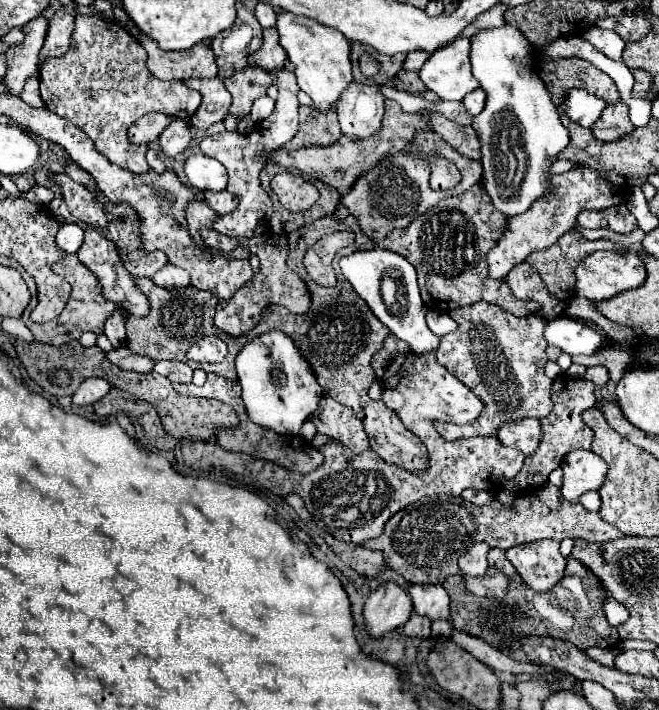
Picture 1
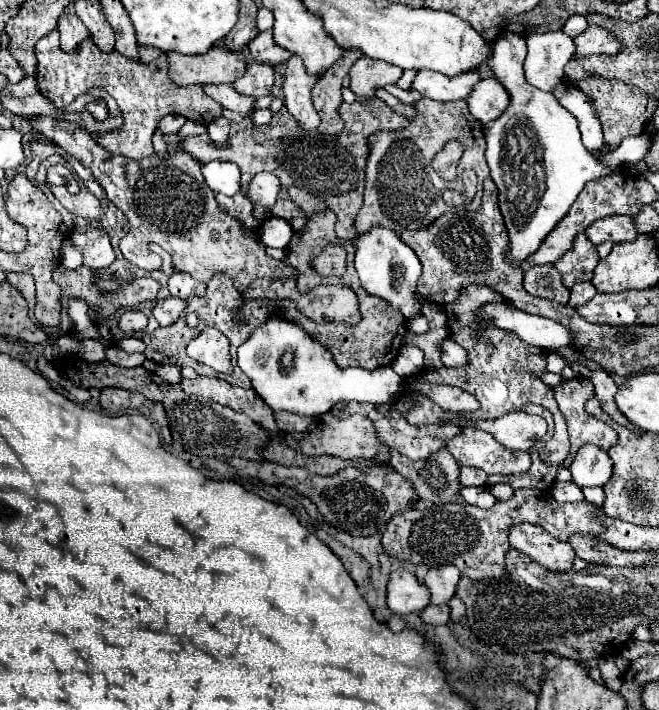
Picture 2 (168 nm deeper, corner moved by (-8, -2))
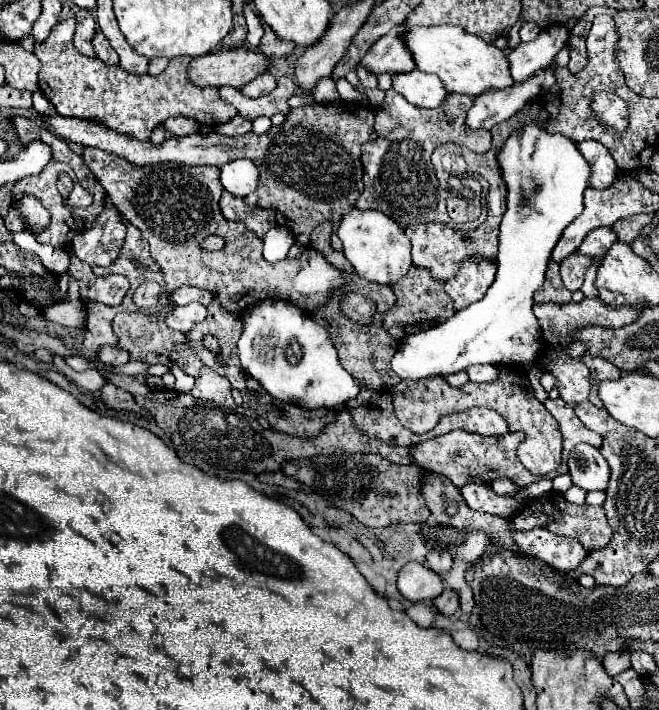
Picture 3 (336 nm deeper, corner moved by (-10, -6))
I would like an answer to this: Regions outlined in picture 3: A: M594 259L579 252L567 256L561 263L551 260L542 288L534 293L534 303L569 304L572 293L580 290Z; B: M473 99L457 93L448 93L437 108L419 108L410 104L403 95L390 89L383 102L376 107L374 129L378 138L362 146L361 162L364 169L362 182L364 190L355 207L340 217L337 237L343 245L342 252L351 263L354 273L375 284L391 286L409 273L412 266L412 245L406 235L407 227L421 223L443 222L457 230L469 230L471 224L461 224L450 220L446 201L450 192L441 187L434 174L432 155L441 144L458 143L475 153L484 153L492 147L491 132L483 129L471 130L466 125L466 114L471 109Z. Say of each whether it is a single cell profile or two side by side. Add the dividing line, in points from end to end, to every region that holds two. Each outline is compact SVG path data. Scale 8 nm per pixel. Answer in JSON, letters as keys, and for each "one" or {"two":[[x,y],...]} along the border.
{"A":{"two":[[560,263],[560,278],[571,293]]},"B":{"two":[[355,207],[379,209],[405,229]]}}

